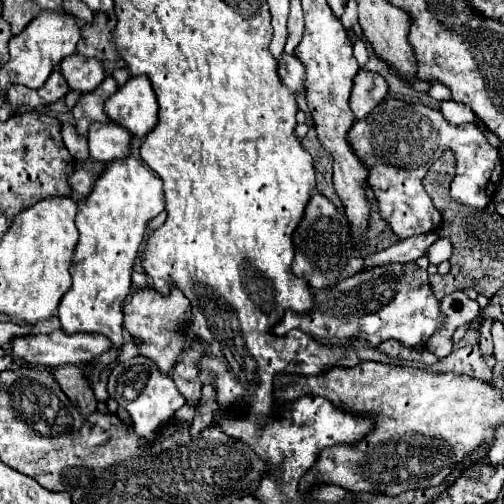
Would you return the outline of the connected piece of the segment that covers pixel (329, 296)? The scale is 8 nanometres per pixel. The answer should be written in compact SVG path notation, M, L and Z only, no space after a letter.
M396 263L396 265L384 265L360 271L352 277L346 277L344 281L330 285L328 289L320 289L314 293L314 307L308 313L294 313L288 311L278 325L272 327L272 333L282 337L292 329L300 329L308 333L314 339L366 339L372 345L380 345L386 339L396 339L404 347L424 345L440 327L444 315L440 313L438 299L434 297L430 285L428 285L428 273L426 269L420 269L416 263Z

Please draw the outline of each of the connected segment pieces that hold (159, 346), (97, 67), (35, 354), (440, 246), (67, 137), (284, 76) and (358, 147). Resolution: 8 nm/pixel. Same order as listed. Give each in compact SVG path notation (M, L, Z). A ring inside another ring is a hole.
M152 287L138 289L132 295L132 301L128 305L124 305L124 327L128 329L128 333L132 337L142 341L138 345L140 353L144 353L148 359L152 359L158 365L158 369L164 369L164 373L170 373L170 369L176 365L180 353L188 345L188 341L184 337L184 333L186 333L184 325L190 319L192 319L190 301L184 297L184 293L180 293L180 289L174 289L174 287L172 287L172 295L160 295Z
M78 53L68 55L60 61L60 73L64 75L68 87L78 93L86 93L96 89L100 81L104 81L104 69L102 63L92 61L88 57L80 57Z
M52 331L48 335L26 335L12 339L12 353L18 359L28 361L30 365L88 365L94 357L100 357L106 349L110 349L112 343L104 335L88 335L88 333L76 333L68 335L64 331Z
M438 239L430 249L428 249L428 259L432 265L440 265L442 261L448 261L452 255L452 245L448 239Z
M64 123L62 125L62 139L66 143L66 149L70 151L70 155L76 159L76 161L82 161L82 159L88 159L88 145L86 145L86 139L82 139L78 133L76 133L76 127L72 123Z
M282 53L280 63L278 63L278 75L292 93L296 91L304 93L304 65L296 57Z
M384 99L370 115L350 127L346 141L368 169L366 183L374 191L378 211L400 241L428 233L440 225L440 213L420 181L426 175L426 169L436 163L444 151L454 151L456 159L456 175L450 183L450 195L456 203L484 209L500 187L502 161L498 149L488 143L476 123L452 125L440 111L426 105Z

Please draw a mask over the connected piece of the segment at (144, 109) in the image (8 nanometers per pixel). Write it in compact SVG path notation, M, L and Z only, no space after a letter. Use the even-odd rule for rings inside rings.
M132 77L106 101L104 111L134 137L146 137L158 123L158 103L148 77Z

